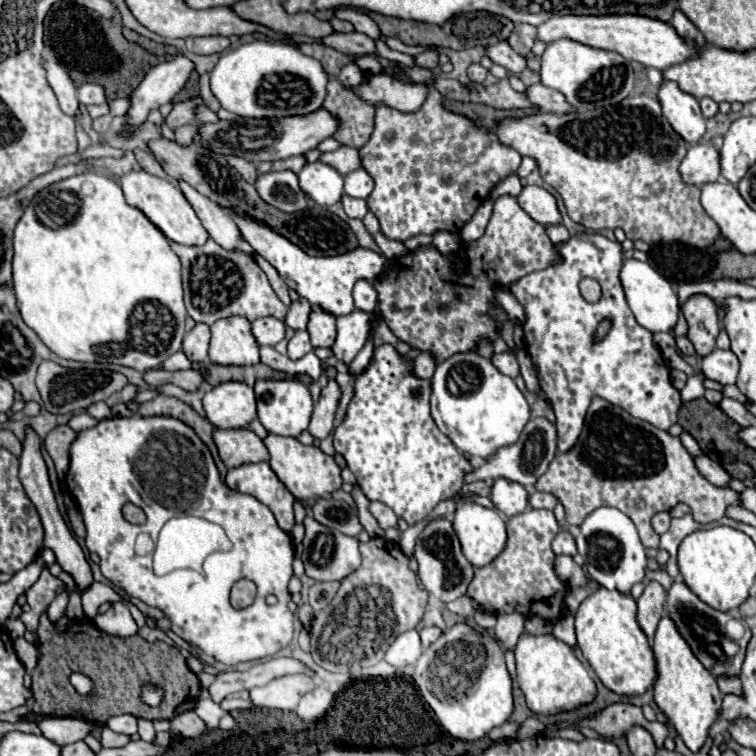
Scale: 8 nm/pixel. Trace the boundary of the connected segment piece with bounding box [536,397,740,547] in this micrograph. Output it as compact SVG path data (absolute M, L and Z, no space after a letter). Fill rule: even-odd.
M598 397L590 403L586 423L578 437L578 443L568 453L558 453L554 457L548 471L538 479L536 489L550 491L552 495L556 495L560 499L560 503L564 505L564 511L566 511L568 525L580 525L584 521L584 517L588 517L588 513L592 513L598 507L620 509L634 521L644 547L656 547L660 541L658 535L650 535L650 519L658 511L670 511L674 505L678 505L682 501L682 503L690 505L692 515L698 523L712 523L712 521L718 521L724 517L724 511L728 505L740 503L736 491L732 491L728 487L720 489L720 487L714 487L710 481L704 481L704 477L698 473L698 469L692 461L692 455L684 449L684 445L680 443L678 437L670 437L666 431L656 429L654 425L648 425L646 421L634 419L624 409L612 405L604 399L598 399ZM638 499L644 501L642 507L638 507Z

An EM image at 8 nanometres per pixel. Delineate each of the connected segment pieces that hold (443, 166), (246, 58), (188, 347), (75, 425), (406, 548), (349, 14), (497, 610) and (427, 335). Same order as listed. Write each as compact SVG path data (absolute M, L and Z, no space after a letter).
M434 83L426 87L428 97L414 113L376 107L376 127L368 143L358 149L362 169L376 183L366 199L368 209L376 215L380 231L394 241L438 231L460 233L492 187L520 167L520 155L514 149L500 145L488 129L446 111L440 89Z
M252 41L220 57L210 73L210 87L220 105L240 117L294 117L322 109L328 73L314 57L282 41Z
M198 323L190 333L184 335L182 351L192 363L208 361L208 343L210 343L210 327Z
M80 413L80 415L74 415L68 425L70 425L74 431L84 431L84 429L90 429L92 425L96 425L96 423L98 423L98 419L94 419L92 415Z
M428 517L416 523L416 525L409 526L402 532L399 546L409 558L414 557L414 548L418 535L423 531L424 527L428 524Z
M342 7L342 9L336 9L334 15L336 15L338 19L346 19L346 21L350 21L350 23L354 25L356 31L366 33L366 35L372 37L372 39L378 39L378 37L380 37L380 29L378 29L378 25L376 25L366 13L360 13L360 11L356 11L356 9Z
M526 509L508 521L508 541L504 551L488 565L474 569L474 579L468 585L468 597L472 597L480 609L494 615L534 615L550 623L556 623L564 615L566 585L554 571L552 539L560 531L560 525L548 509Z
M504 195L494 203L494 211L488 221L486 233L476 243L462 245L460 259L466 263L464 273L454 269L454 259L440 255L434 247L420 247L416 253L408 253L404 257L394 259L390 271L382 273L380 277L376 277L372 281L378 291L380 313L382 313L384 321L388 323L388 327L392 329L392 333L416 349L432 351L436 355L438 363L452 357L454 353L476 349L476 343L484 337L494 341L500 333L498 333L496 323L488 317L488 309L490 309L490 305L494 305L492 287L494 285L508 287L510 283L518 281L526 273L532 273L532 271L548 267L550 263L556 263L558 255L556 255L544 227L540 223L532 221L532 217L528 217L528 213L524 213L524 209L520 209L516 197Z

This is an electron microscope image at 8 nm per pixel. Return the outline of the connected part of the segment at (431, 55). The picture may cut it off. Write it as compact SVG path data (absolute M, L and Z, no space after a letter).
M428 49L428 51L420 53L420 55L416 55L414 61L416 61L416 65L422 67L422 69L432 69L432 67L438 65L438 51Z

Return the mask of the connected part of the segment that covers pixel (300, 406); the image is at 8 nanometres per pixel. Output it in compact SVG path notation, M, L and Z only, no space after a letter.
M260 379L254 385L258 401L258 419L268 433L298 437L310 423L312 415L312 397L308 387L298 379Z

